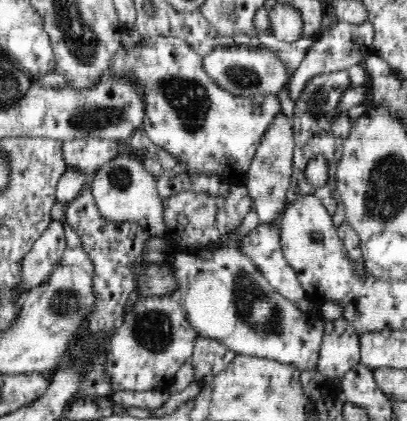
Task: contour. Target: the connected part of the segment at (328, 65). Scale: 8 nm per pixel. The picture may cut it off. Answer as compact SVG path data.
M366 19L361 25L354 25L346 21L338 21L330 30L320 32L320 37L310 47L309 52L300 64L298 70L293 74L289 84L289 96L293 104L300 96L307 80L313 76L347 70L354 65L364 65L365 59L374 53L372 42L374 42L374 27L372 21Z

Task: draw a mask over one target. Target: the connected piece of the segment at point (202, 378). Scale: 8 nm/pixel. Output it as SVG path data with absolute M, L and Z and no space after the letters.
M210 337L195 338L195 348L189 358L193 366L194 380L200 385L207 385L219 372L222 372L234 360L224 344Z

